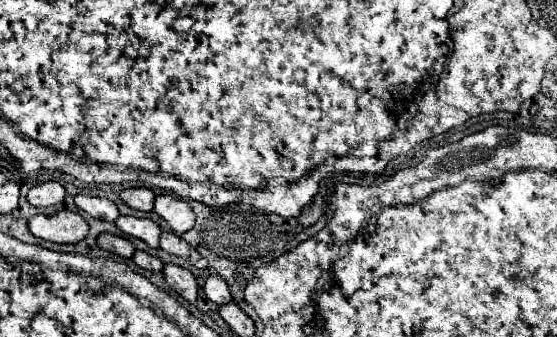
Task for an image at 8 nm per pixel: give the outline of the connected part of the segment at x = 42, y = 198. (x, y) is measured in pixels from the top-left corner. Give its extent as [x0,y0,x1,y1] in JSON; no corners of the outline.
[27,181,65,207]

